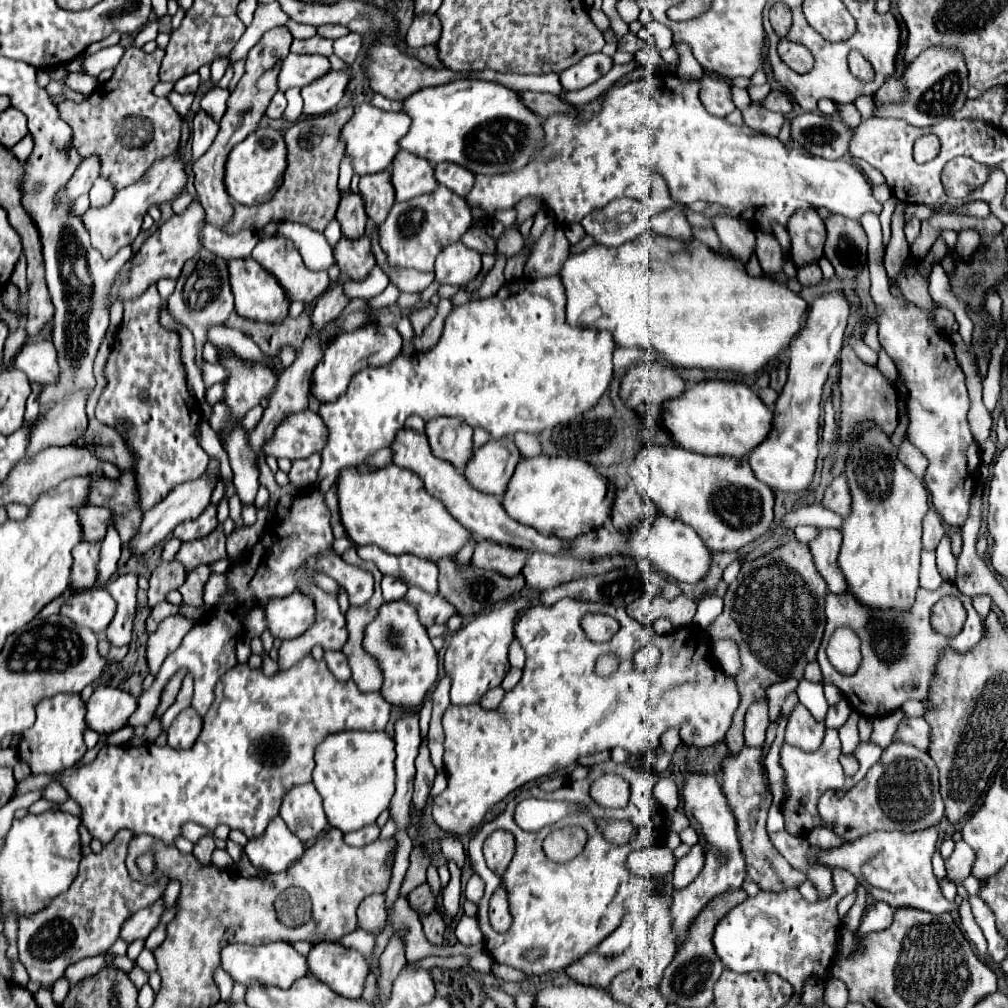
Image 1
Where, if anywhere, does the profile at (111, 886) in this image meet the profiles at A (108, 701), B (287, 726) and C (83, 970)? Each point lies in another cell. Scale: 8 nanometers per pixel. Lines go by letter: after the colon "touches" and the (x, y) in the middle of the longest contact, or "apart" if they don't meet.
A: apart
B: touches (118, 831)
C: touches (81, 960)

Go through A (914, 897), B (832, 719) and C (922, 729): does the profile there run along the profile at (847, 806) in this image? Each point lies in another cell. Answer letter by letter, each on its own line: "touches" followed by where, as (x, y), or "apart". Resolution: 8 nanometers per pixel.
A: touches (892, 830)
B: apart
C: touches (910, 744)

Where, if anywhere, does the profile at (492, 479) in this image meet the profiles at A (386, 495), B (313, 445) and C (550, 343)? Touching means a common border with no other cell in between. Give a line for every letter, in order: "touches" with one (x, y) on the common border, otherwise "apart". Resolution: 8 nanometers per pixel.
A: apart
B: apart
C: touches (500, 438)

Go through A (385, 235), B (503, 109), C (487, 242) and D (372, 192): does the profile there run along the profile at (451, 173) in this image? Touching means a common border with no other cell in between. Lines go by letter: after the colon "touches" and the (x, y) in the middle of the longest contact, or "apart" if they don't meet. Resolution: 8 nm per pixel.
A: touches (451, 190)
B: touches (456, 164)
C: apart
D: apart

